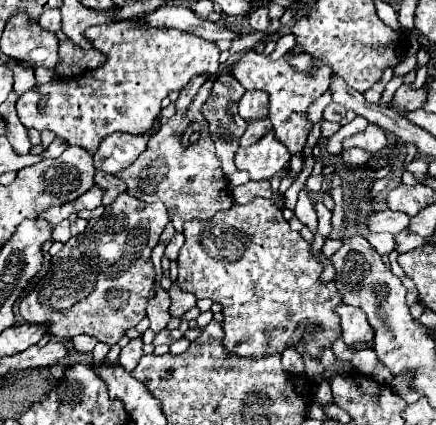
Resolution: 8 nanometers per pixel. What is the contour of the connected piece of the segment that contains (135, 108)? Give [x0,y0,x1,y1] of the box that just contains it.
[17,21,221,155]

